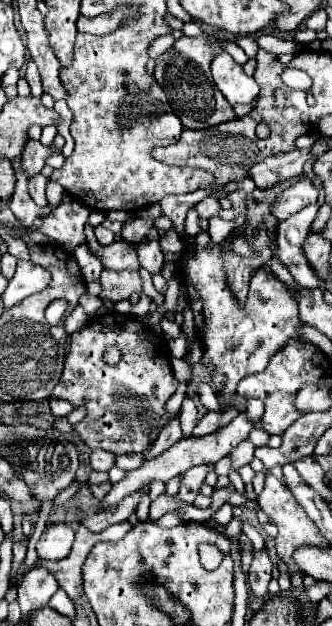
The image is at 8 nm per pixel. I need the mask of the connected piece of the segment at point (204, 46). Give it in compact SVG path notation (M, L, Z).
M207 33L199 35L199 37L179 37L171 49L167 49L167 53L163 53L161 57L157 57L155 61L155 73L153 77L157 79L157 83L161 85L161 89L167 93L169 105L173 107L175 115L181 119L181 123L187 129L207 129L225 121L233 121L235 119L235 111L229 105L229 101L221 95L221 91L217 91L213 79L211 79L211 61L221 50L230 54L234 60L244 65L249 59L246 53L235 42L220 41L213 36L214 43Z

